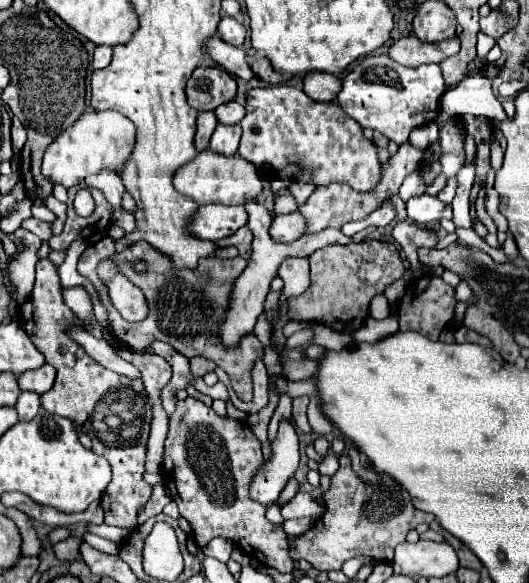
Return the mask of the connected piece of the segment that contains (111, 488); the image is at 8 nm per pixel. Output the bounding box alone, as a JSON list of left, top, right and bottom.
[20,258,152,528]

